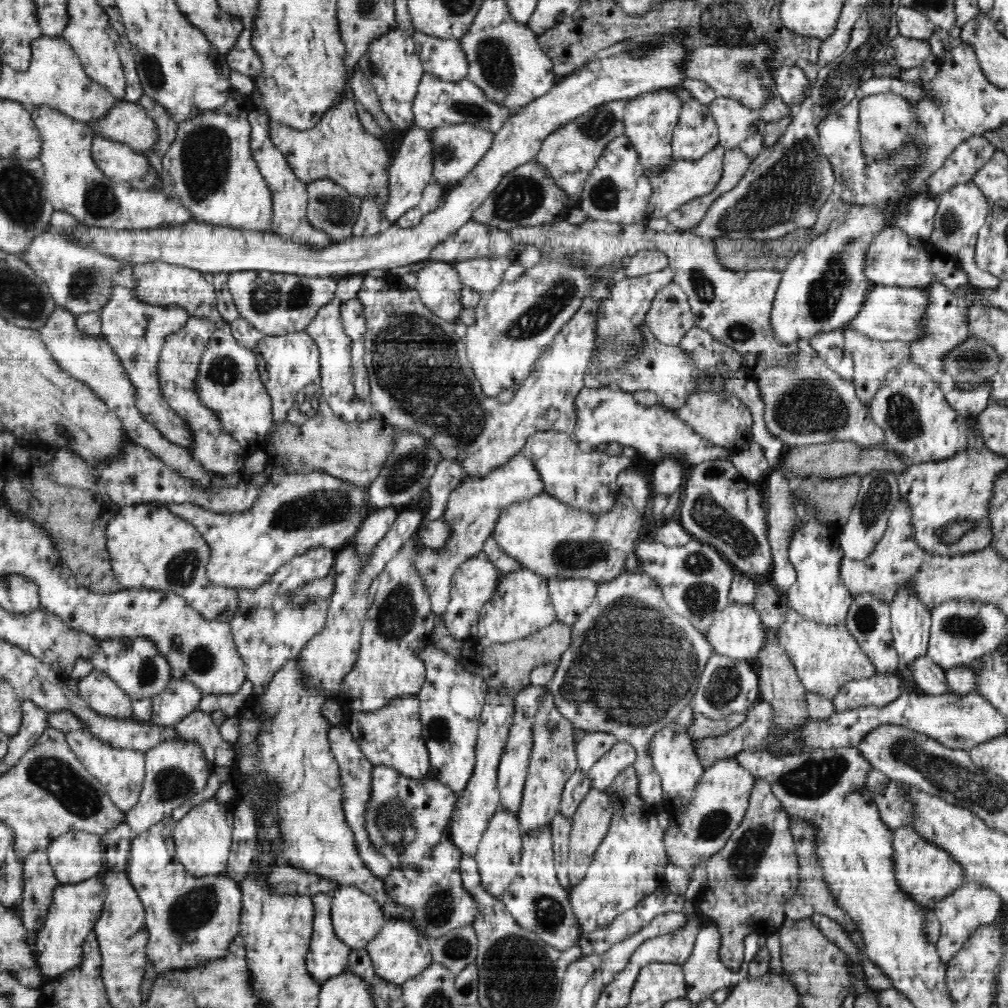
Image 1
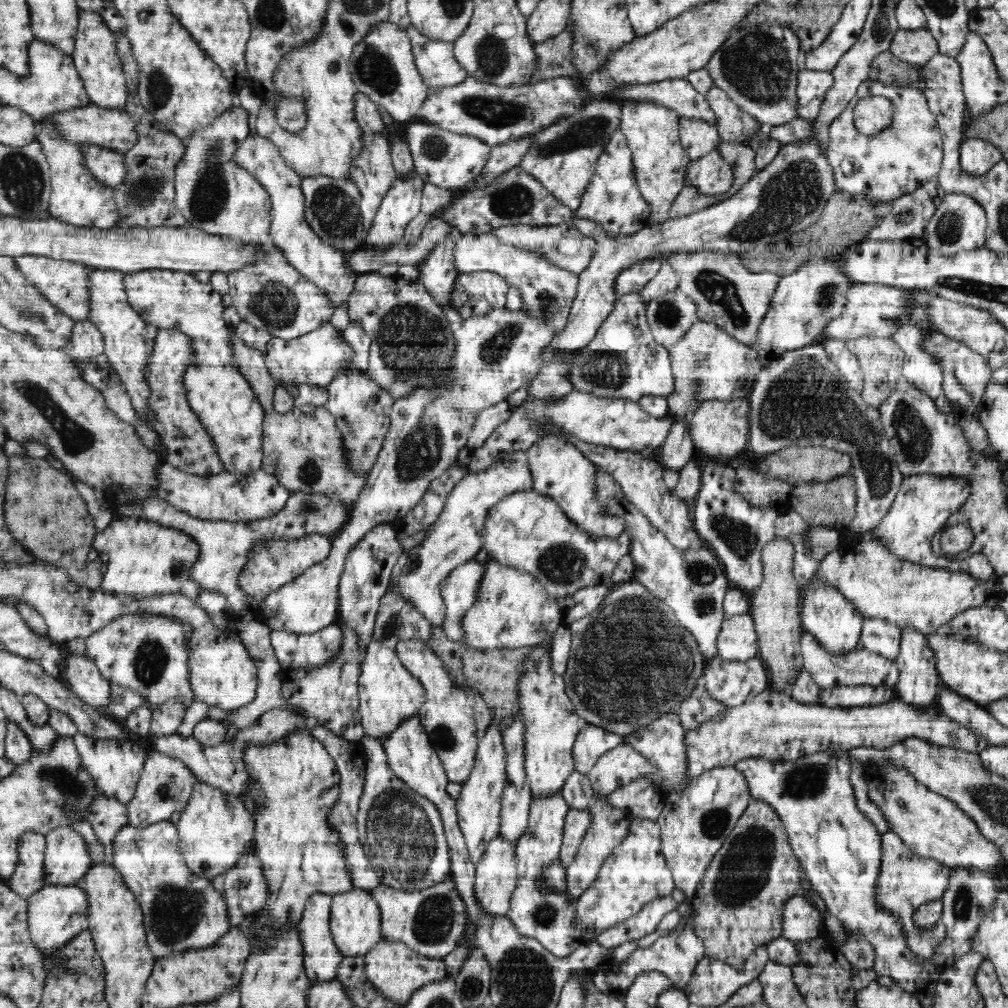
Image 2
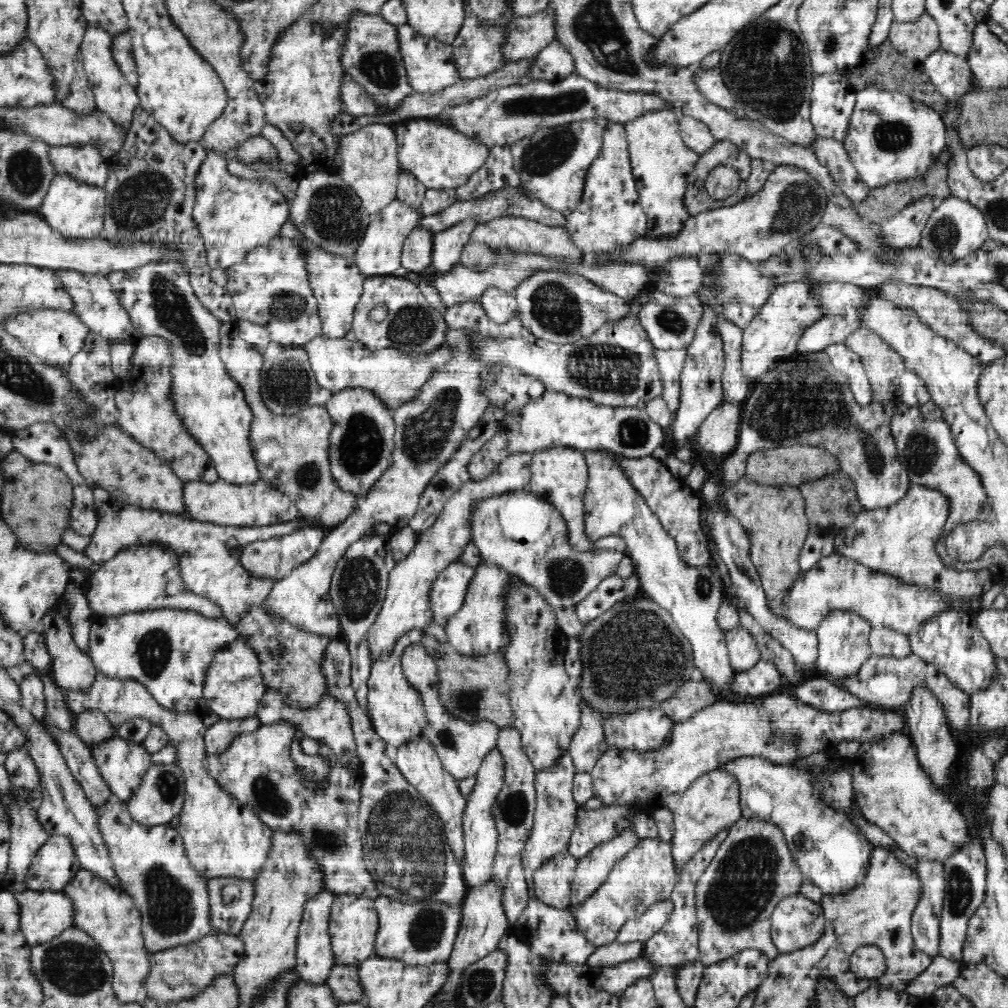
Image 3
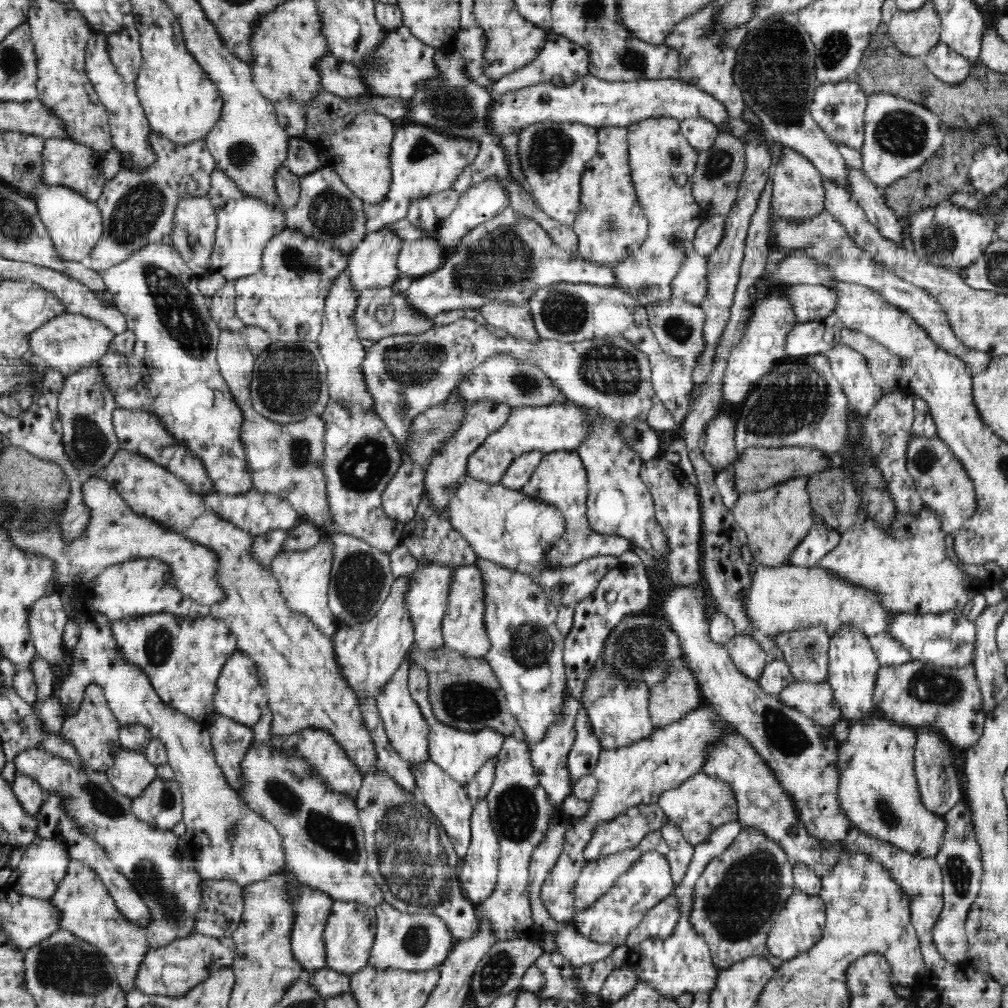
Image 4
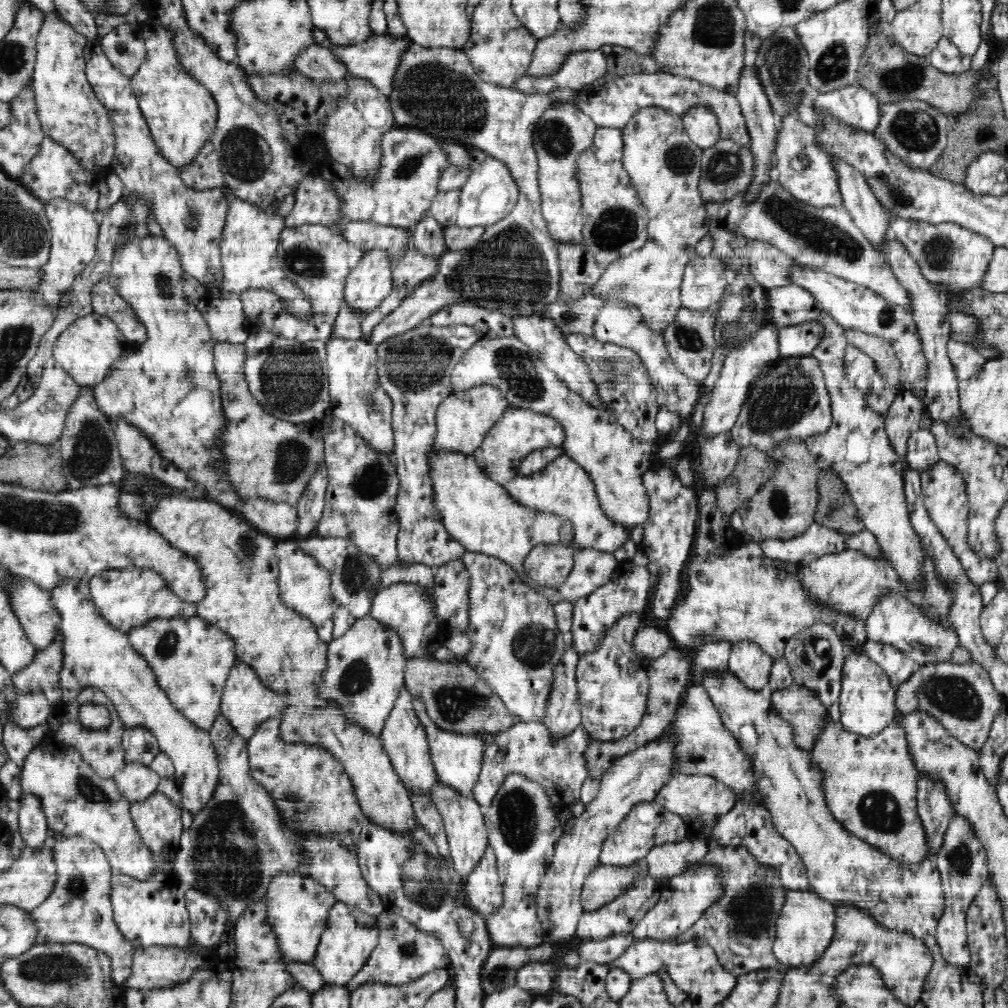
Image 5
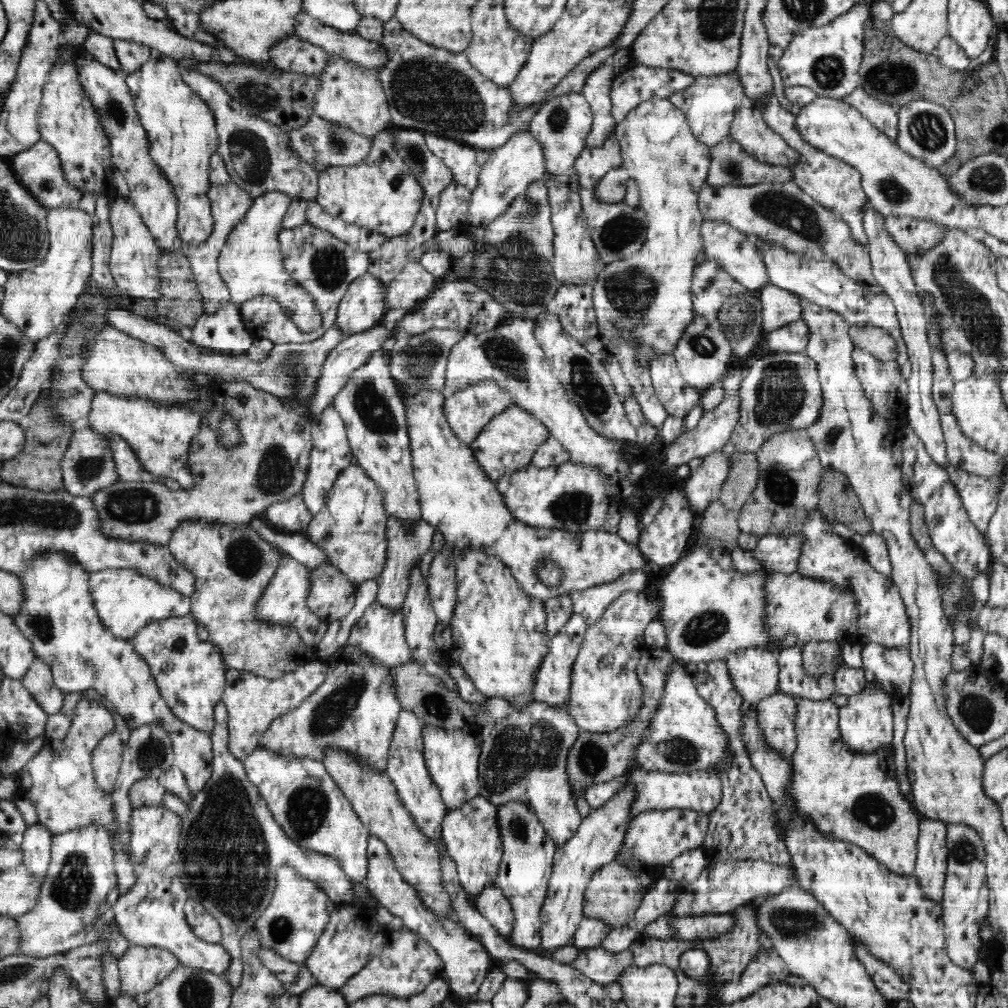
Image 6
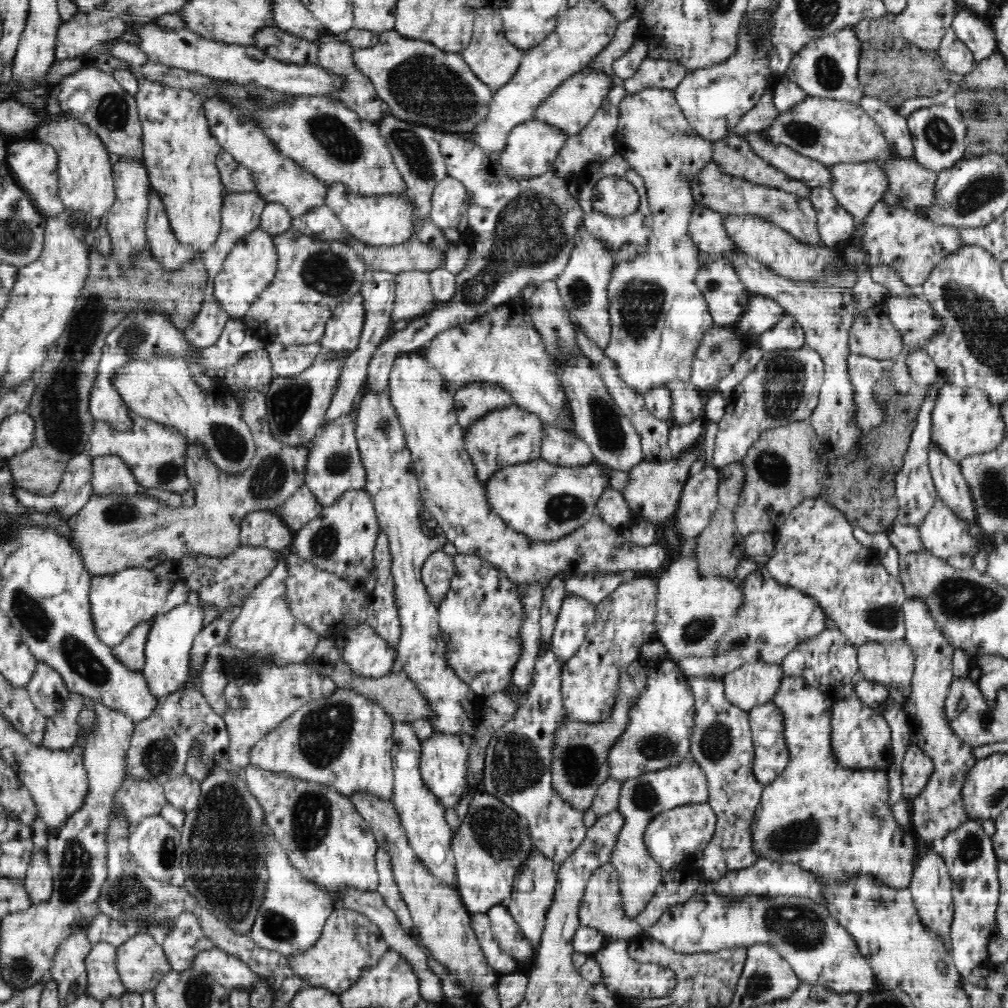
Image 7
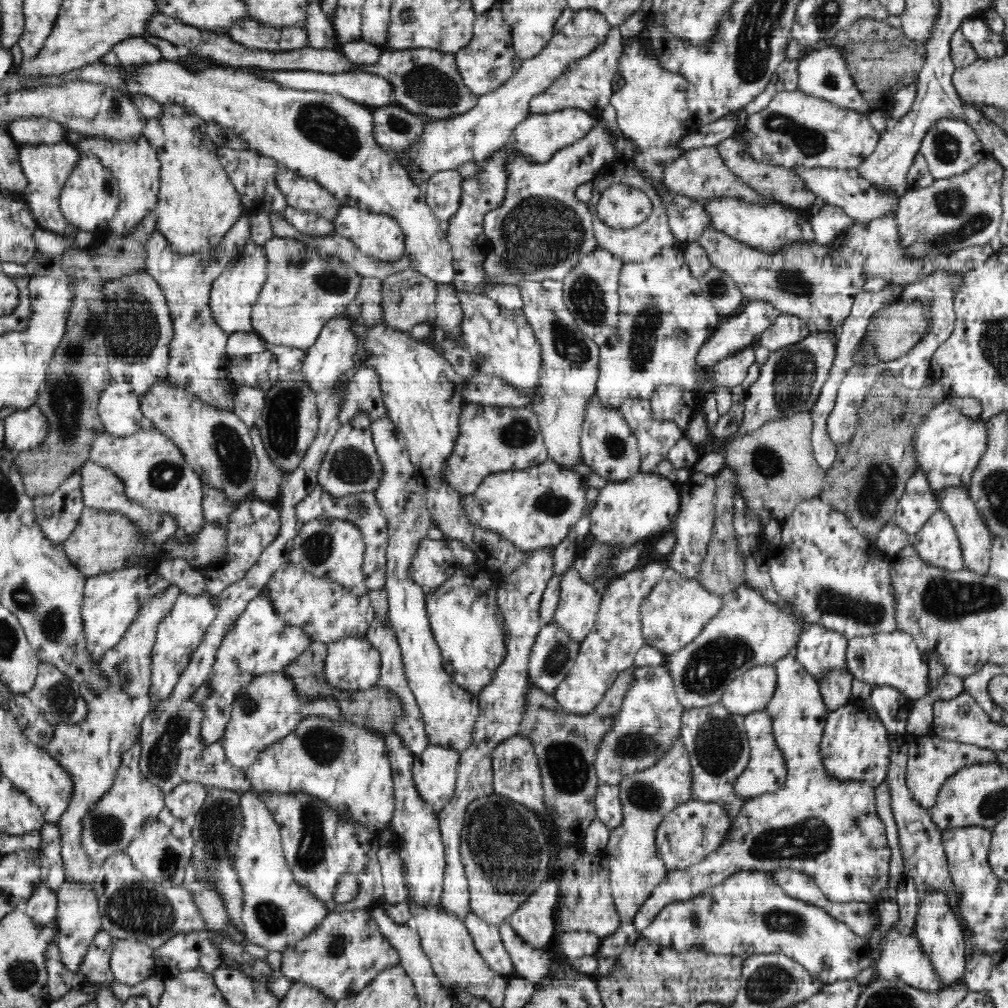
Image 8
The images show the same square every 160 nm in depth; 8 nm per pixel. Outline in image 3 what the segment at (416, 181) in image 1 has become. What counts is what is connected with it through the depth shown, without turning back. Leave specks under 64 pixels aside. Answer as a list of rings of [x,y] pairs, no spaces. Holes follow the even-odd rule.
[[[400,199],[391,200],[382,212],[372,216],[366,232],[356,249],[356,267],[365,277],[390,276],[401,266],[401,252],[404,239],[418,225],[422,215]]]

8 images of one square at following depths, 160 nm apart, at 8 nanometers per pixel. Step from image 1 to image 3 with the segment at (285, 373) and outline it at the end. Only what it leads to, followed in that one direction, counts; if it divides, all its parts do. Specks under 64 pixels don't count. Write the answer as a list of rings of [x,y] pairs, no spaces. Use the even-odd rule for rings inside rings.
[[[326,335],[317,336],[299,347],[307,352],[320,386],[333,394],[345,388],[362,387],[374,393],[391,412],[418,396],[419,388],[429,376],[451,359],[451,350],[445,345],[445,340],[440,348],[424,354],[407,354],[395,348],[368,350],[359,341],[350,341],[346,337],[330,338]]]

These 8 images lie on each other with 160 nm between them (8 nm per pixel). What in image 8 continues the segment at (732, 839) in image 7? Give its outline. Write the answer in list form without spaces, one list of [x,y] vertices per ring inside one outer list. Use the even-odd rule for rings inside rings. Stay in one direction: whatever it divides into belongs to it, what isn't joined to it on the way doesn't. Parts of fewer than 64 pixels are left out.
[[[708,705],[686,709],[681,718],[680,739],[690,753],[692,765],[692,798],[704,802],[723,804],[730,820],[734,820],[748,798],[734,793],[736,778],[746,770],[750,760],[750,747],[744,715],[728,712],[724,705]]]

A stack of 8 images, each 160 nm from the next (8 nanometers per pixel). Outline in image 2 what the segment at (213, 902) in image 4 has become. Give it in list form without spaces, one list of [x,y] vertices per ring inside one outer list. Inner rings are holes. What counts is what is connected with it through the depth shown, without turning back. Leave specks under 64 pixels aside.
[[[255,849],[242,851],[236,864],[215,876],[212,884],[225,898],[231,927],[242,928],[246,916],[264,908],[270,892]]]

